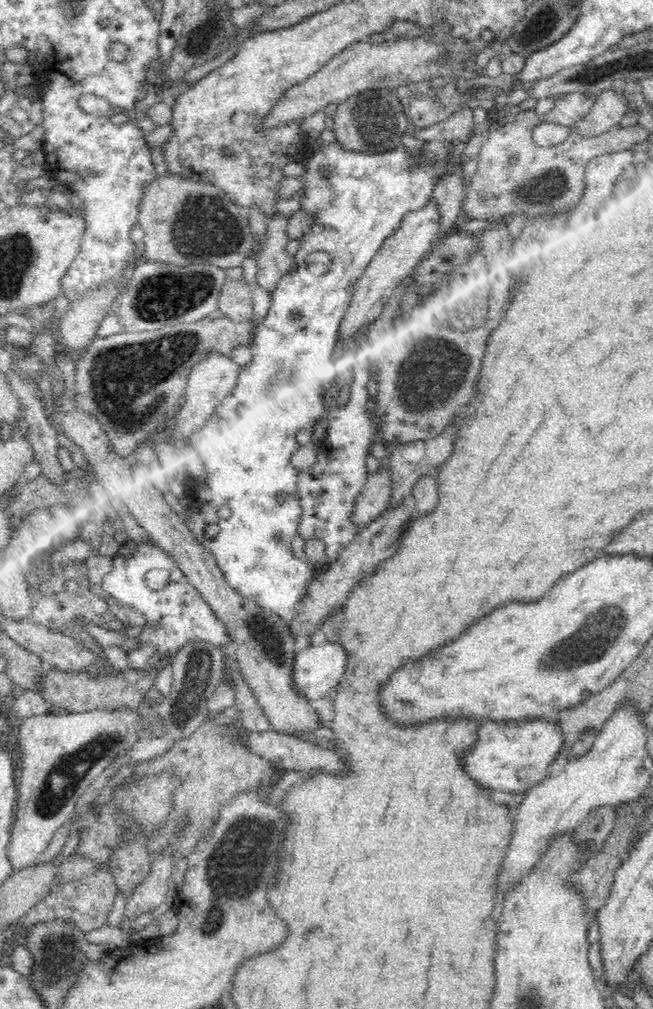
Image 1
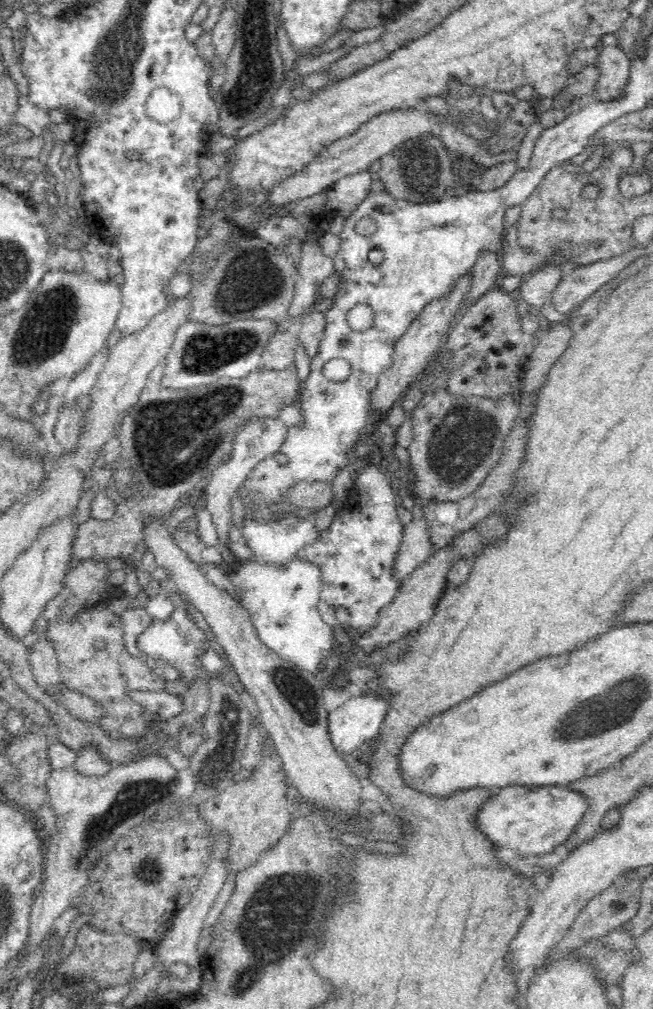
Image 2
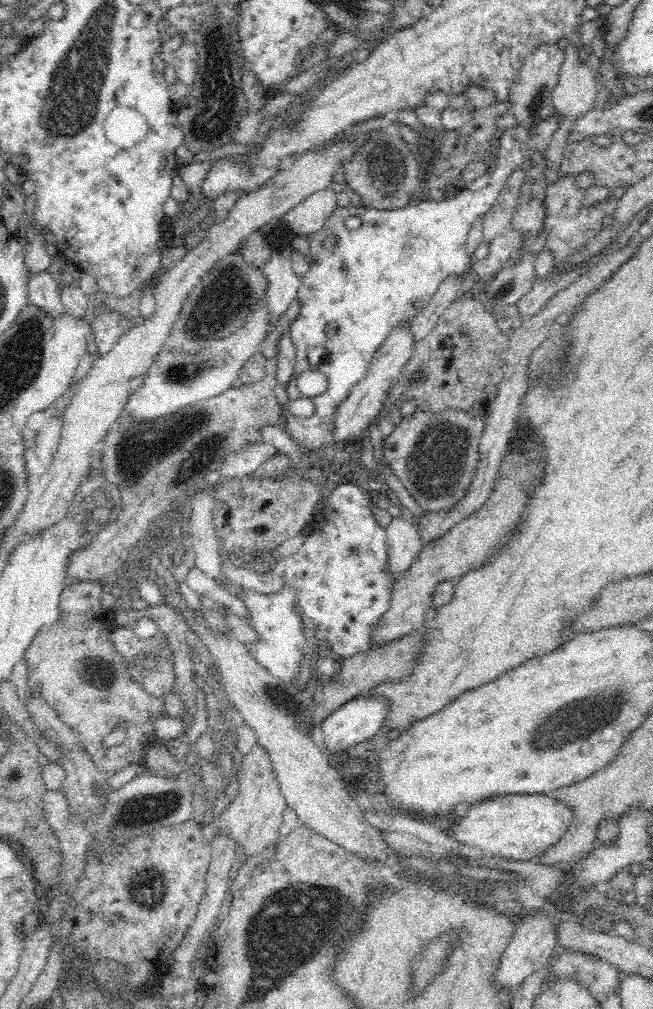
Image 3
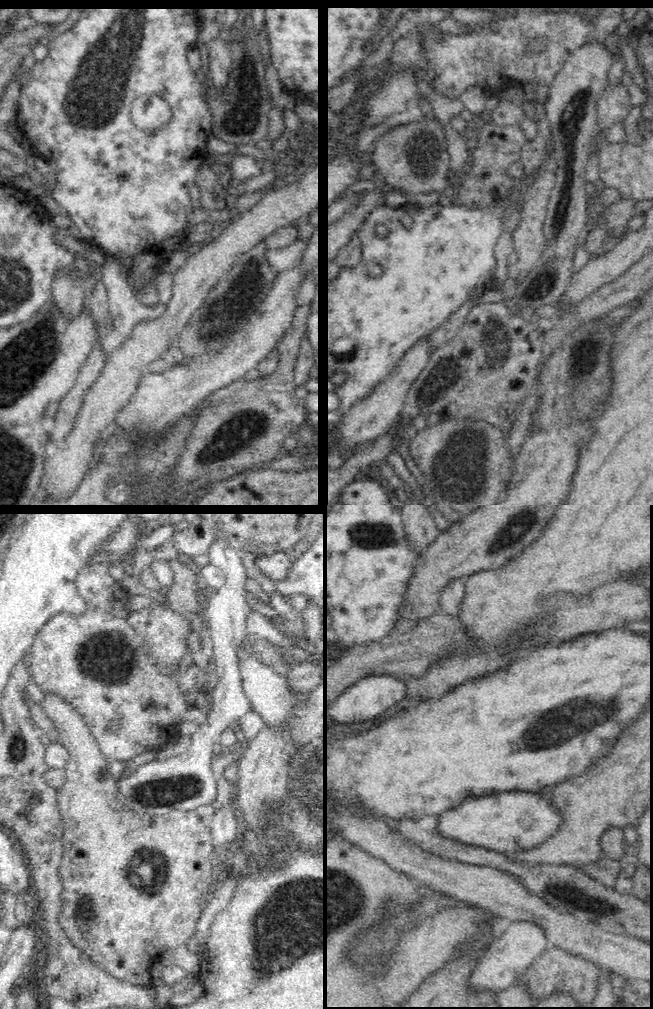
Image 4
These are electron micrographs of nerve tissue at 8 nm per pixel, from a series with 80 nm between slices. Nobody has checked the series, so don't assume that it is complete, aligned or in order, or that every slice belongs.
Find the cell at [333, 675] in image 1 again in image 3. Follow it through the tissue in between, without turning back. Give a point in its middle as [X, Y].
[356, 723]

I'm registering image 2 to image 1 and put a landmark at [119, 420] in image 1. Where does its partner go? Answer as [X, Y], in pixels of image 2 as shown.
[161, 473]

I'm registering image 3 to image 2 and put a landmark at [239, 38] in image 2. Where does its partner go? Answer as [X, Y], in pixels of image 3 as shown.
[199, 56]

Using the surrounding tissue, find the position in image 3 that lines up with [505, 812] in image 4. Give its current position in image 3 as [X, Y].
[504, 819]

